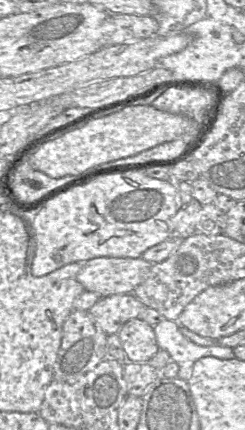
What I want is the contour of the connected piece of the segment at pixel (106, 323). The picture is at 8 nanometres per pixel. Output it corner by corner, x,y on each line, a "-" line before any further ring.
132,293
100,298
89,313
96,325
107,335
116,334
129,320
138,318
146,306

